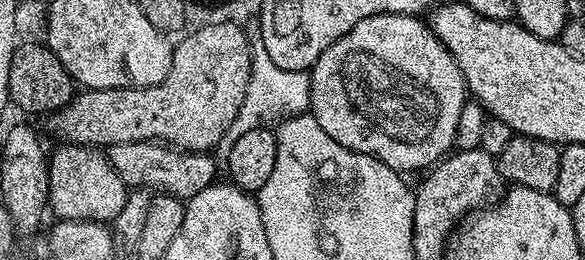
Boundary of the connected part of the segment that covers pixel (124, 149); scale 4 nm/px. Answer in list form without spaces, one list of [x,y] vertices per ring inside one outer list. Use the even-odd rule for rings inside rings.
[[[139,141],[138,143],[118,143],[107,146],[108,161],[118,171],[118,175],[129,187],[139,187],[149,191],[159,191],[179,199],[198,195],[217,178],[217,158],[211,152],[190,153],[173,149],[171,145],[159,141]]]

